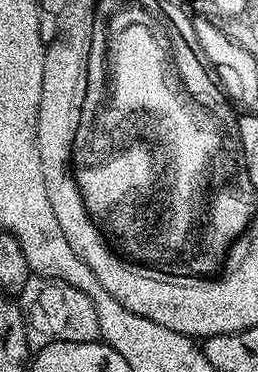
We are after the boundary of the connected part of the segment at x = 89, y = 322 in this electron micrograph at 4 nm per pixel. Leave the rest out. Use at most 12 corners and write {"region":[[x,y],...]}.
{"region":[[30,275],[17,299],[30,351],[100,337],[94,304]]}

